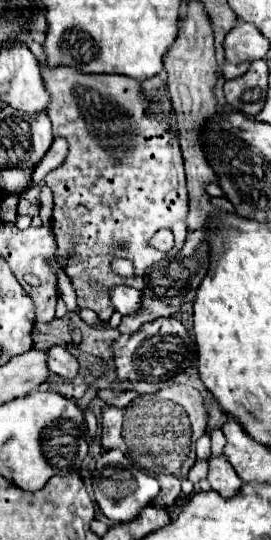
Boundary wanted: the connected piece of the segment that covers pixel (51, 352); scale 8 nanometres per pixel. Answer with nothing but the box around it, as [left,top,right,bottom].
[46,346,78,378]

